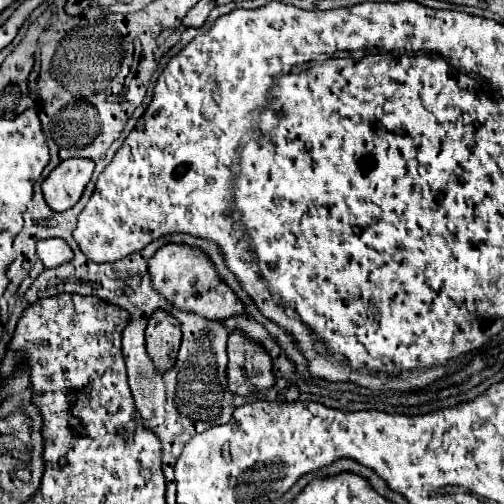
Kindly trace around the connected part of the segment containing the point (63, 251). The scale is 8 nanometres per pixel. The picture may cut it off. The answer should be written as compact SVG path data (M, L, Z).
M48 238L48 240L40 240L38 242L38 256L42 258L46 268L54 268L54 266L70 262L74 252L72 252L72 248L68 246L66 240Z

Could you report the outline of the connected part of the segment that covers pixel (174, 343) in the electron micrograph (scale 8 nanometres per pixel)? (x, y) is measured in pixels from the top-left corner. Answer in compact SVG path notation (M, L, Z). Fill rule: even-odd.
M158 308L146 326L146 350L160 372L166 372L176 362L176 354L182 342L180 322L166 310Z

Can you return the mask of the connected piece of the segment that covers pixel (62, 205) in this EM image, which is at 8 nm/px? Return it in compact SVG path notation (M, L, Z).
M68 158L60 162L42 184L46 204L54 212L64 212L72 208L80 200L92 172L94 162L88 158Z

